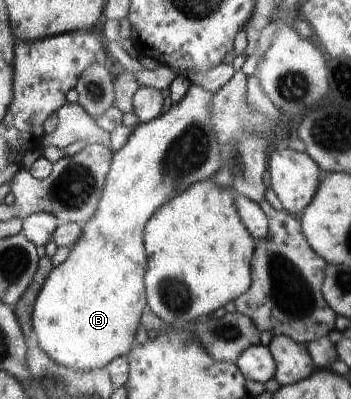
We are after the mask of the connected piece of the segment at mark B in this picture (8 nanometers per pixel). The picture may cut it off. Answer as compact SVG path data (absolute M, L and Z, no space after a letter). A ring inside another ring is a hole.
M192 82L190 91L182 99L173 102L157 118L140 122L131 130L126 144L113 153L110 174L106 177L97 212L82 227L82 235L66 261L48 274L33 305L33 330L38 345L60 365L86 372L104 368L130 351L140 327L138 321L143 315L142 309L146 307L142 283L148 263L143 240L146 222L173 197L182 195L192 184L212 178L222 167L210 107L212 93Z

